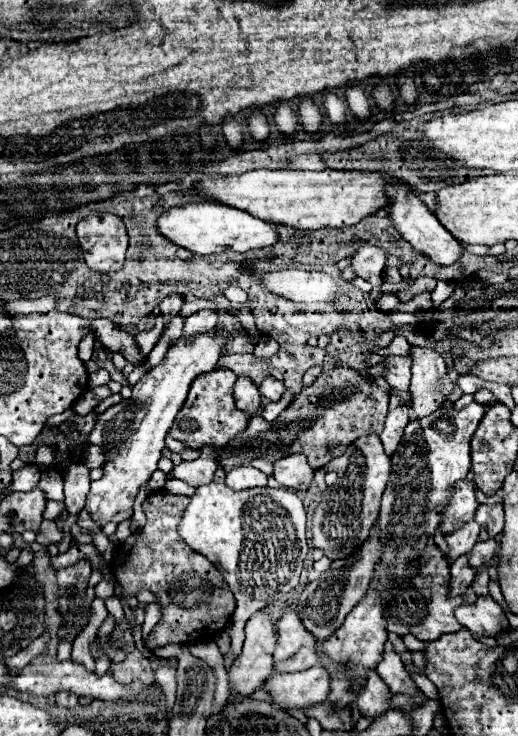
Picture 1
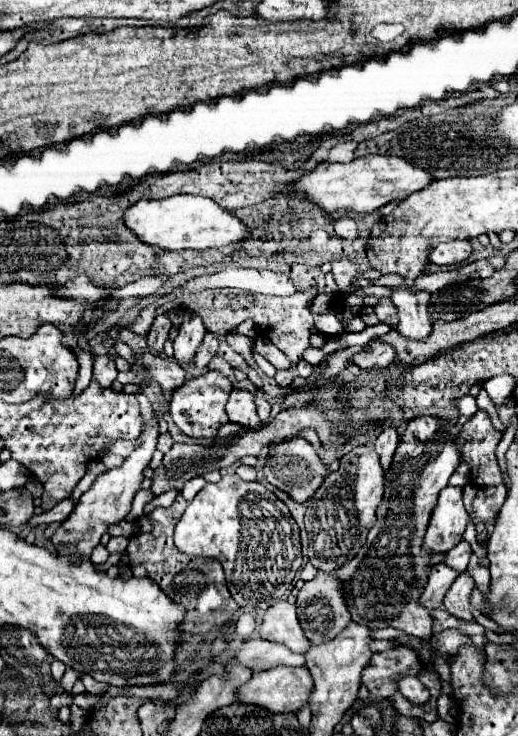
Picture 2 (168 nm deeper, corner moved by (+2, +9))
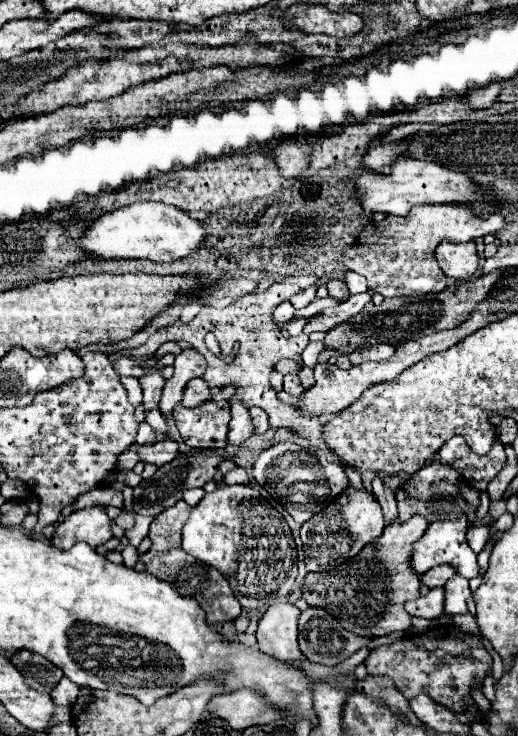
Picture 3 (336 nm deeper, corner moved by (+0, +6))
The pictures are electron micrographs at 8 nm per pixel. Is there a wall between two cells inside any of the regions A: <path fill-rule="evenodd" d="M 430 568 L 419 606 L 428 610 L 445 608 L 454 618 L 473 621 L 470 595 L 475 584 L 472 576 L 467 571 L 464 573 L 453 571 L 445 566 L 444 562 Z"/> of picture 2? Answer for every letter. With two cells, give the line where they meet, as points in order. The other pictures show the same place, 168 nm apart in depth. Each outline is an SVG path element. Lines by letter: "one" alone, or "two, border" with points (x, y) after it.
A: two, border (459, 573), (443, 597), (443, 607)

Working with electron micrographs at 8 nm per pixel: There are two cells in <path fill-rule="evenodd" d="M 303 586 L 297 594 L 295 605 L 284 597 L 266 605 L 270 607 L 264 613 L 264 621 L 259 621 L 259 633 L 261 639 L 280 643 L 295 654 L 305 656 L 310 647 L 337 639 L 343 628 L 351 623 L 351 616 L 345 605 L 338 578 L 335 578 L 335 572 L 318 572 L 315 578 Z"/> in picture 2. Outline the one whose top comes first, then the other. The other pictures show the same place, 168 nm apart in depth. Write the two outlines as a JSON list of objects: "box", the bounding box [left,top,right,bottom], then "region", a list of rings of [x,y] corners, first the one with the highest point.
[{"box":[297,572,351,646],"region":[[[318,572],[315,578],[304,583],[297,594],[297,616],[306,639],[312,646],[330,642],[341,635],[343,628],[351,623],[350,613],[345,605],[342,589],[335,572]]]},{"box":[259,598,312,654],"region":[[[286,598],[268,603],[264,613],[264,621],[259,621],[260,638],[271,643],[280,643],[295,654],[305,653],[312,643],[306,639],[298,620],[296,605],[289,603]]]}]

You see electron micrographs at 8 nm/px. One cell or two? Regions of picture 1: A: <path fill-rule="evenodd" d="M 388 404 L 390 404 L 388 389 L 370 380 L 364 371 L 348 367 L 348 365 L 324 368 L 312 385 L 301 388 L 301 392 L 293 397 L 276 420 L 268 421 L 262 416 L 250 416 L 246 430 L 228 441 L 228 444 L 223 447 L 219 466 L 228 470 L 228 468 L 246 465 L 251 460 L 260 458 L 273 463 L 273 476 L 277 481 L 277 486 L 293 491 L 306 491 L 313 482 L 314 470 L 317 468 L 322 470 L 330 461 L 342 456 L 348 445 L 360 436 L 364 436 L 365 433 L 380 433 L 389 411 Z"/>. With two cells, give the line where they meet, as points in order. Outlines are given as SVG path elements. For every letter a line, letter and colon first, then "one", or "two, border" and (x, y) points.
A: two, border (272, 462), (280, 457), (298, 452), (314, 469)

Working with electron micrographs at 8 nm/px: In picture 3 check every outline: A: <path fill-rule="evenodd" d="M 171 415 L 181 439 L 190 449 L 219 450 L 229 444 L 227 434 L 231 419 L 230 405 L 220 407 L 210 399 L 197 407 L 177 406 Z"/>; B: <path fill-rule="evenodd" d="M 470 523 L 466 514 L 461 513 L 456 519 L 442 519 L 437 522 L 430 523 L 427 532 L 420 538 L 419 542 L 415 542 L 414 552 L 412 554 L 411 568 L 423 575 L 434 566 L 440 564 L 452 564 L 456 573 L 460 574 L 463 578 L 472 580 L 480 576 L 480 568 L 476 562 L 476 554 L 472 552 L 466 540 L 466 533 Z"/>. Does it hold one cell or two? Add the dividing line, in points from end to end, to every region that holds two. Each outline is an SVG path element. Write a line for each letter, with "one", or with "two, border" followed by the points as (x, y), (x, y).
A: one
B: one

